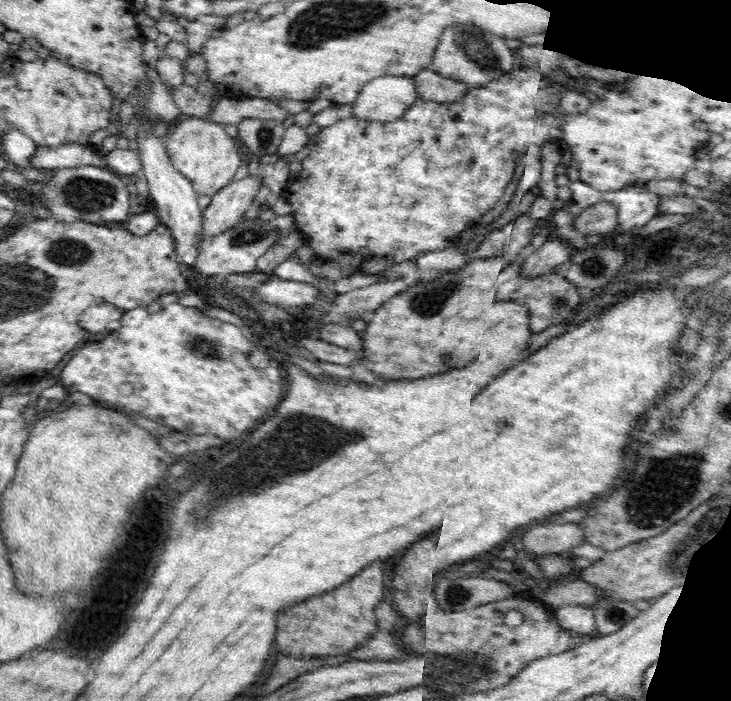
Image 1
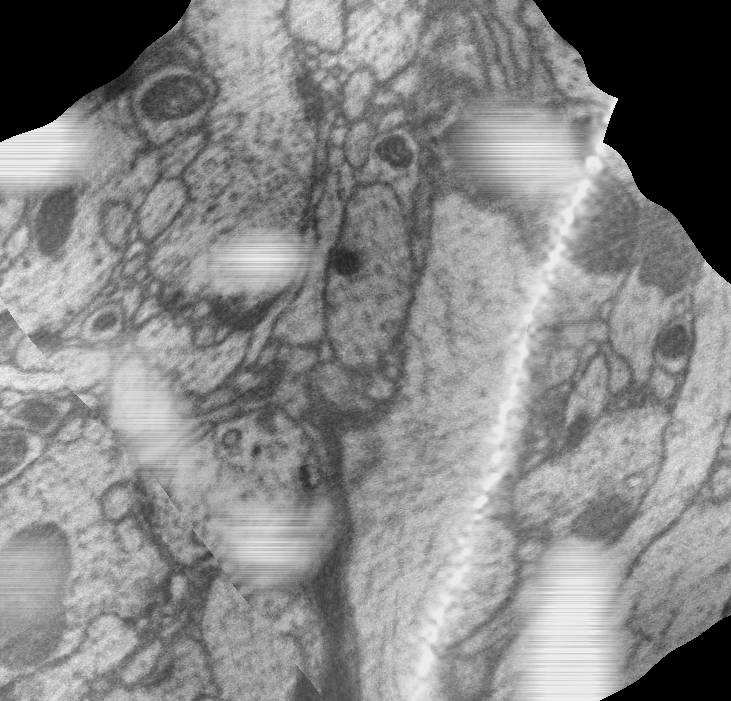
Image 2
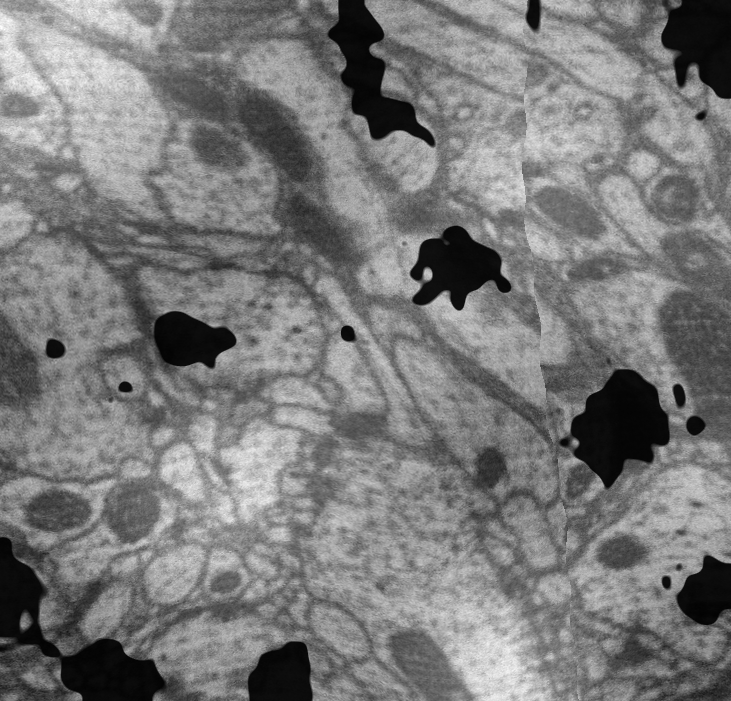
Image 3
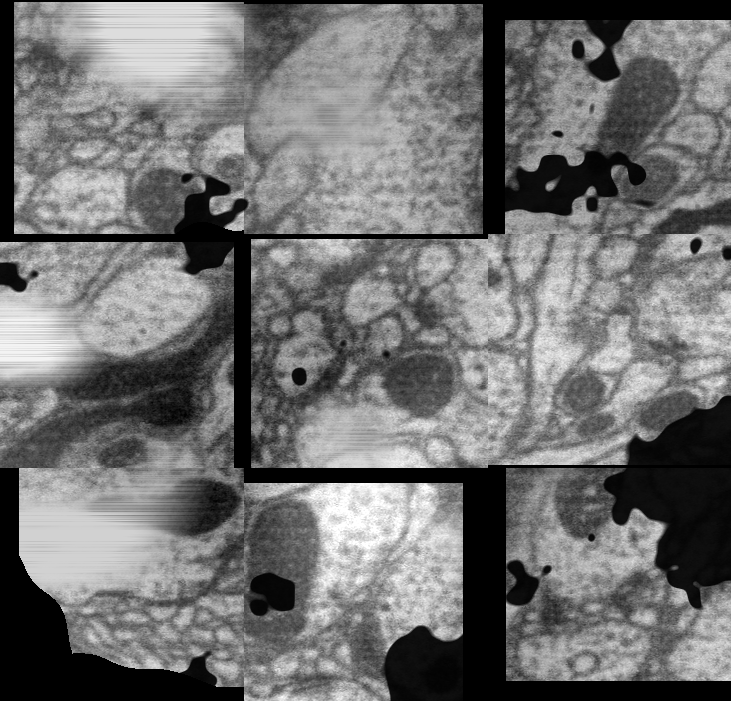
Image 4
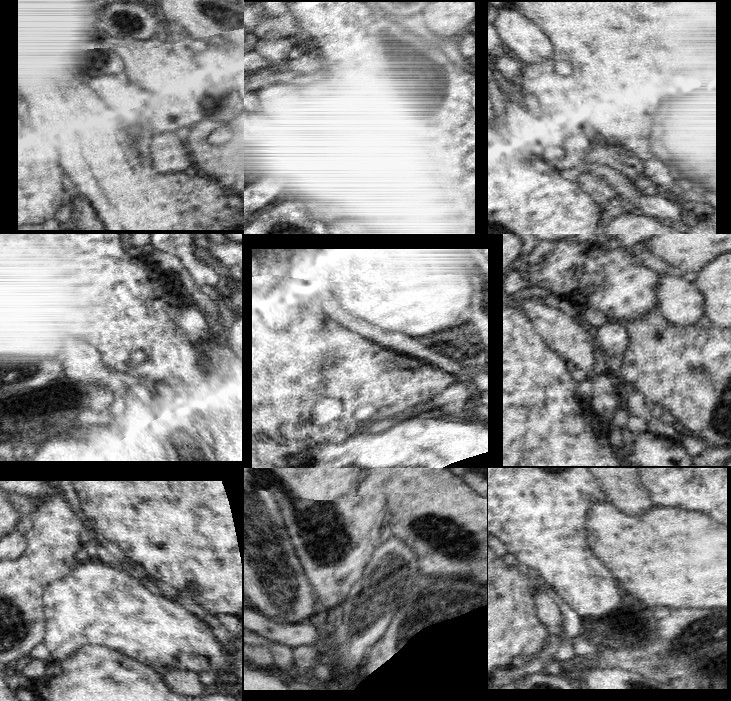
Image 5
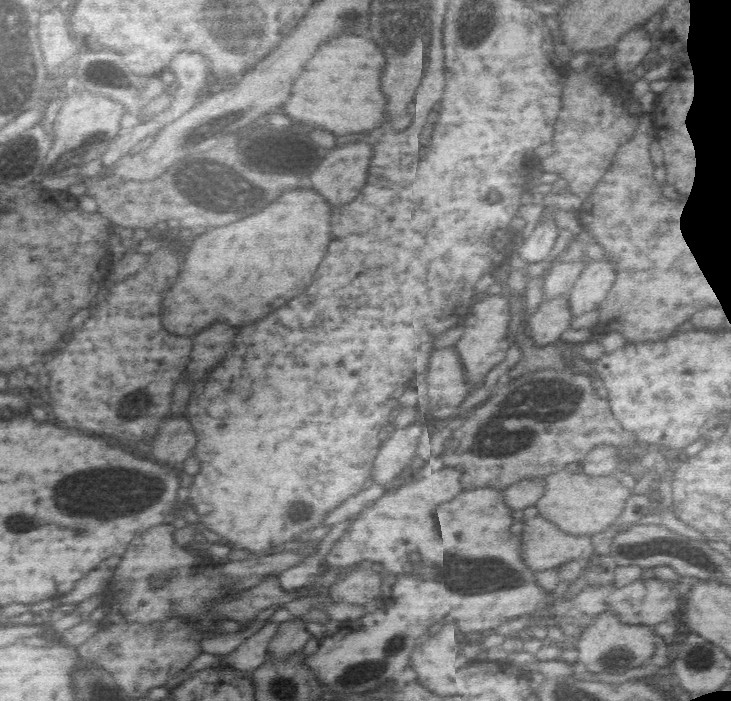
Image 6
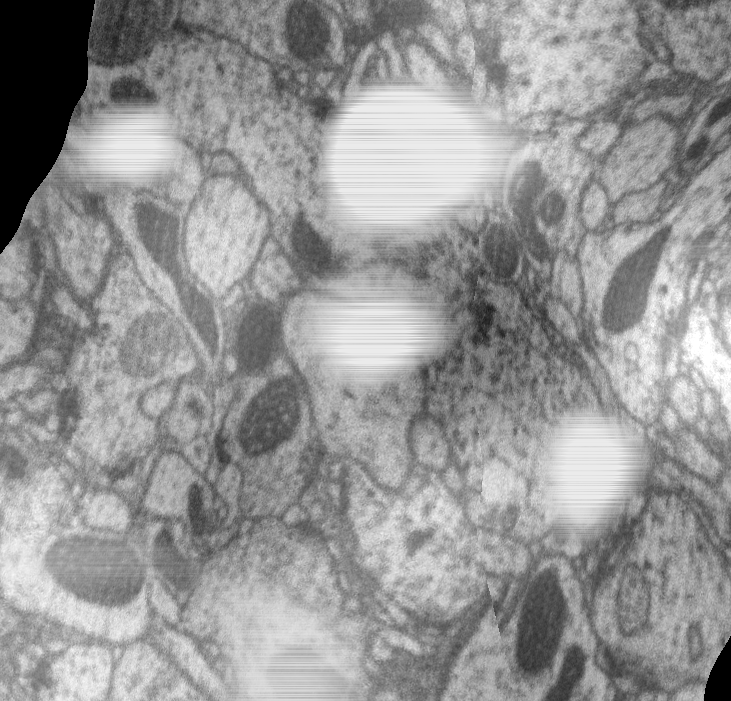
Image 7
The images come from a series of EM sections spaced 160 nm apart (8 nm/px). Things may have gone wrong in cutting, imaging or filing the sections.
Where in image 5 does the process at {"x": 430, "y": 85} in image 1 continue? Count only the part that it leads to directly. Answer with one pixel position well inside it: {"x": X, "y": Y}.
{"x": 454, "y": 11}

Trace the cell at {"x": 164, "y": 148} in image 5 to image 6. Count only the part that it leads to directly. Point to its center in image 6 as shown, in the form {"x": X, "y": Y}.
{"x": 56, "y": 41}

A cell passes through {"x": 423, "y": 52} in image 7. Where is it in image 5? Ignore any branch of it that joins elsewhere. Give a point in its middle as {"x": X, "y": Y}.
{"x": 528, "y": 43}

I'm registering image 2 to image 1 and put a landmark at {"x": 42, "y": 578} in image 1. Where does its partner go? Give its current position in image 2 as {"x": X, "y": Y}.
{"x": 266, "y": 686}

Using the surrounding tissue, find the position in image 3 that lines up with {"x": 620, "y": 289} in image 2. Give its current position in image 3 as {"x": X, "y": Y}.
{"x": 666, "y": 283}

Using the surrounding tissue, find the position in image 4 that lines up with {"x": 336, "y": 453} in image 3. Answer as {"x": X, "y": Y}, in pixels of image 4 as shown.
{"x": 458, "y": 128}

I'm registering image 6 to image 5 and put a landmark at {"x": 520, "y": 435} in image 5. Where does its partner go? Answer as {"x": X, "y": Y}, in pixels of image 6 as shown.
{"x": 322, "y": 382}

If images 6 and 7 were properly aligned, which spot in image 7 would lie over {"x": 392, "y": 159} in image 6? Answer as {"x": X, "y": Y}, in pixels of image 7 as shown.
{"x": 289, "y": 226}

